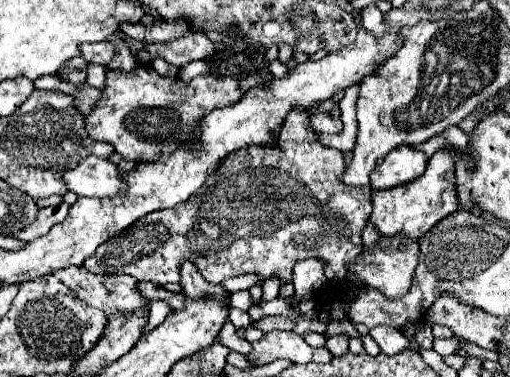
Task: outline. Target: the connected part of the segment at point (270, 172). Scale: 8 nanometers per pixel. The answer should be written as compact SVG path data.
M290 109L280 133L282 143L278 143L278 147L254 147L250 153L238 153L238 157L222 161L222 169L218 169L214 177L208 177L206 185L202 185L190 201L172 209L148 213L146 217L134 221L134 225L124 229L120 235L102 243L96 253L84 261L84 267L92 273L126 273L138 281L166 285L180 283L182 263L194 261L196 269L210 283L220 283L226 277L256 273L260 277L258 285L262 285L274 277L282 283L290 283L294 277L292 269L300 259L318 257L326 263L324 273L328 281L344 279L348 265L354 263L354 257L358 257L364 247L362 229L372 213L372 189L350 189L350 185L342 185L340 177L346 169L342 153L338 149L324 147L316 139L306 111Z

